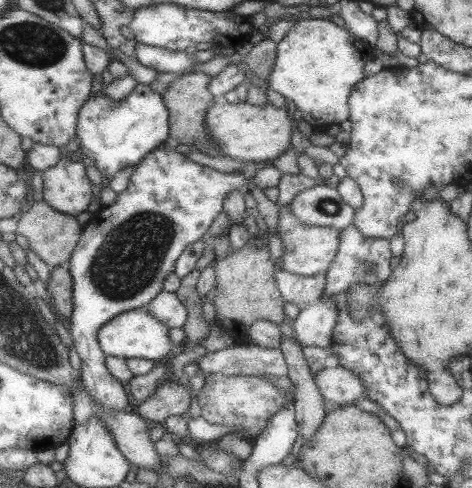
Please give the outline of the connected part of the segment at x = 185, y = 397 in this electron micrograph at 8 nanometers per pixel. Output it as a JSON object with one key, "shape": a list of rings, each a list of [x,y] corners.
{"shape":[[[175,378],[165,380],[147,400],[139,403],[138,413],[148,420],[165,421],[168,416],[185,416],[191,406],[191,395]]]}

